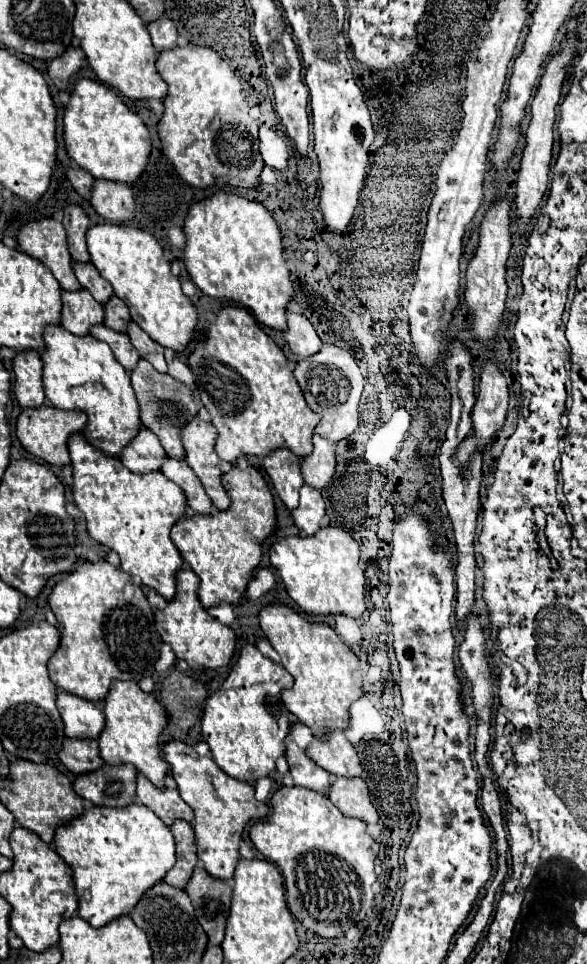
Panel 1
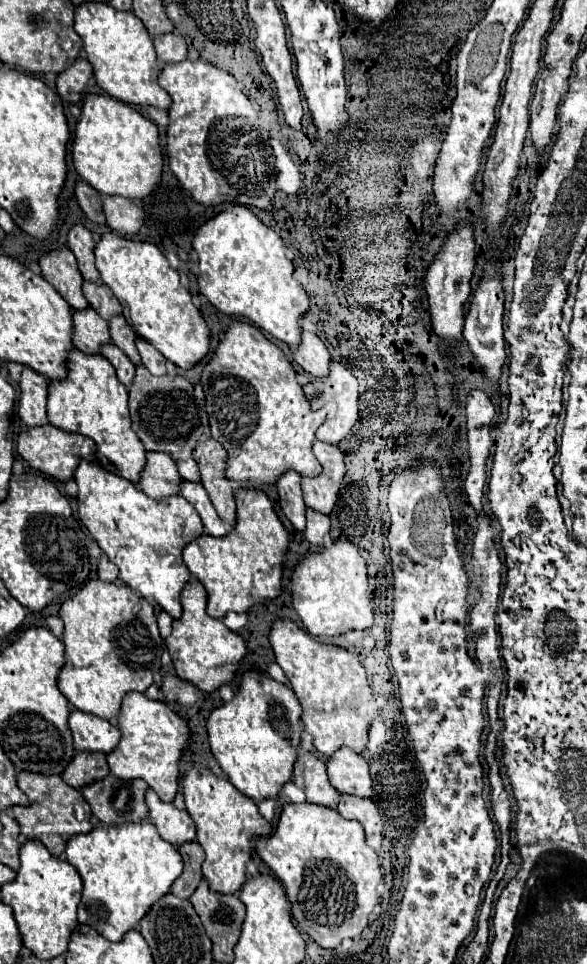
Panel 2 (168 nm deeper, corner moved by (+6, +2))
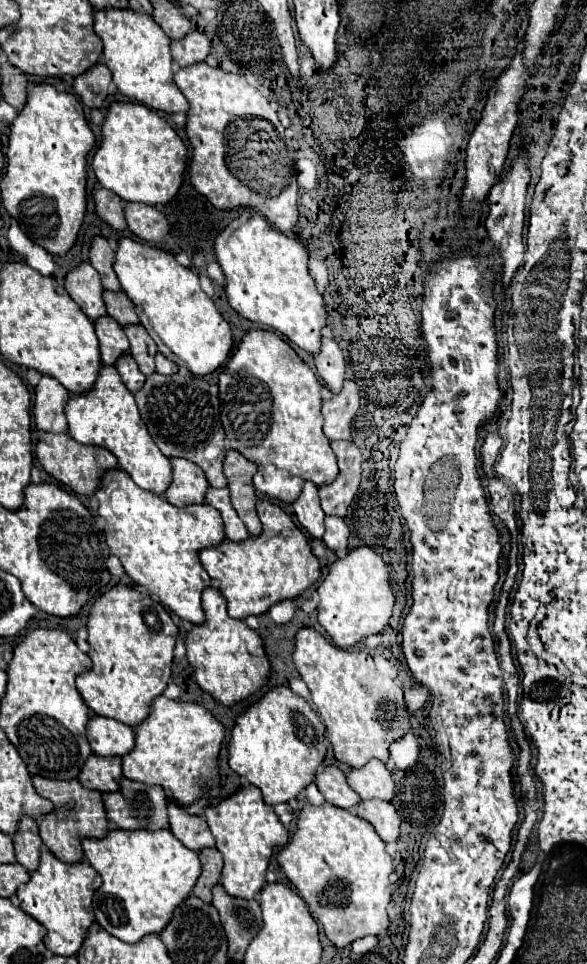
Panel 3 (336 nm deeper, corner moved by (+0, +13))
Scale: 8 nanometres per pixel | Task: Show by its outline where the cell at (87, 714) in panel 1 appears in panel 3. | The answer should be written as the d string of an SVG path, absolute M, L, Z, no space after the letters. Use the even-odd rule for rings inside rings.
M93 714L87 724L87 740L99 756L123 756L133 750L135 736L131 726L123 726L113 718Z

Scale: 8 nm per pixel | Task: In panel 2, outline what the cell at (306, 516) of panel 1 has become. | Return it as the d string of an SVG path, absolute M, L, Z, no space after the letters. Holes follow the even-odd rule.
M307 509L307 529L305 529L305 539L313 545L323 547L325 545L325 535L329 535L331 523L329 517L323 513L317 513L313 509Z

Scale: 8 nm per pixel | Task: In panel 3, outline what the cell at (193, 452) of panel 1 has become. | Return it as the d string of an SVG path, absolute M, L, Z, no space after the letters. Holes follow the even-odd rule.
M225 450L223 460L223 474L227 478L227 488L231 492L231 504L237 510L239 518L247 526L249 534L257 536L261 532L261 522L255 512L255 488L253 488L253 474L255 466L237 450Z

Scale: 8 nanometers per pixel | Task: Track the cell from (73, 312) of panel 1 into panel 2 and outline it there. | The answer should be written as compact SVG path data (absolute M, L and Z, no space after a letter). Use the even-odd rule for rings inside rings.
M91 307L75 311L73 325L75 325L73 345L87 355L99 355L101 345L111 341L107 321L103 321Z

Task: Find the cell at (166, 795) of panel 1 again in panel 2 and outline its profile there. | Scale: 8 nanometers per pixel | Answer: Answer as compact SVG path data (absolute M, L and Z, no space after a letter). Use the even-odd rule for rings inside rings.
M153 789L147 791L145 799L149 805L149 819L165 841L175 847L189 841L197 841L195 823L187 811L179 811L173 803L163 803Z

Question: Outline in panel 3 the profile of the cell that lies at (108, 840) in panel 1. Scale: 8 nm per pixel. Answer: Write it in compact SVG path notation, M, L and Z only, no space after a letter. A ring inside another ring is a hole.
M111 830L105 838L83 838L81 844L83 856L103 878L103 884L93 894L95 920L109 934L123 942L137 942L145 934L153 932L159 934L159 930L163 930L163 926L167 926L167 922L171 920L171 914L181 898L187 898L187 894L191 894L191 888L201 870L197 852L183 846L183 842L179 842L171 834L171 830Z

